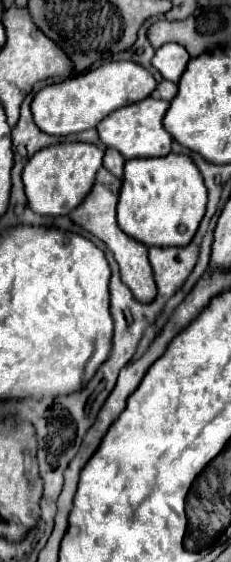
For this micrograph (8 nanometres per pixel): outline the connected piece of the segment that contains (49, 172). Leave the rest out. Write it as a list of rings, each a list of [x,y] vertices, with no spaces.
[[[89,142],[57,144],[37,152],[37,156],[29,158],[23,168],[23,184],[31,210],[43,216],[61,216],[77,208],[93,186],[95,174],[101,168],[101,160],[103,150]]]

